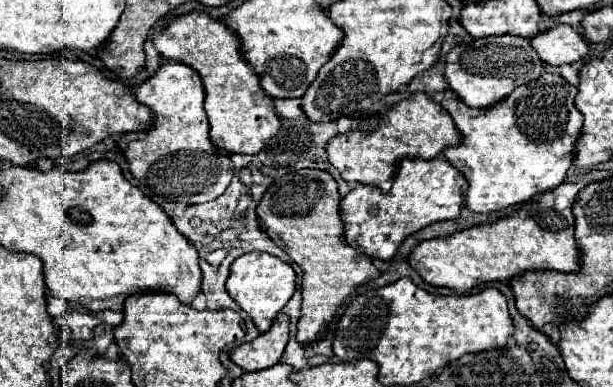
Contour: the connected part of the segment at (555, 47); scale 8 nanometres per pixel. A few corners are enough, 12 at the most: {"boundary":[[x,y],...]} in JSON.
{"boundary":[[570,25],[530,39],[548,65],[576,63],[590,43]]}

